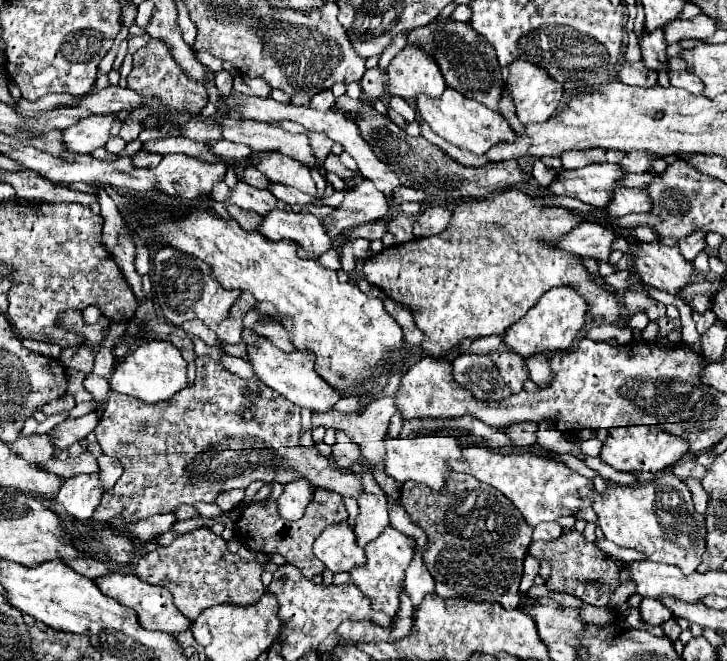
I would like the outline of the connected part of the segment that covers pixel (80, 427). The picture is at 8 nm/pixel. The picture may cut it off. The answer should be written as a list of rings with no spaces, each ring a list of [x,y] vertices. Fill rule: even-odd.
[[[94,412],[80,418],[68,418],[50,430],[52,446],[56,450],[68,450],[70,444],[86,438],[90,432],[94,432],[96,426],[98,426],[98,416]]]

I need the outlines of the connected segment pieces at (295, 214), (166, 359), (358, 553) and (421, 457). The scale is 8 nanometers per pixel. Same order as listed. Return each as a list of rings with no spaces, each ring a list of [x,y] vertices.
[[[270,210],[262,216],[258,230],[268,238],[278,242],[280,238],[290,238],[298,244],[302,256],[320,256],[332,246],[320,220],[312,214],[302,214],[298,210]]]
[[[148,340],[136,346],[130,356],[122,364],[116,366],[116,370],[110,376],[110,388],[114,392],[122,392],[128,396],[134,396],[144,402],[160,402],[168,400],[172,394],[188,386],[186,378],[186,362],[180,356],[180,350],[174,348],[166,340]]]
[[[346,522],[328,526],[314,542],[314,556],[326,564],[330,572],[348,572],[354,566],[362,566],[366,560],[364,550],[356,544],[352,526]]]
[[[398,436],[398,438],[386,438],[386,456],[384,456],[384,470],[388,476],[392,476],[398,482],[414,480],[428,484],[434,492],[440,492],[446,480],[448,460],[454,458],[458,460],[460,454],[460,444],[452,436]]]

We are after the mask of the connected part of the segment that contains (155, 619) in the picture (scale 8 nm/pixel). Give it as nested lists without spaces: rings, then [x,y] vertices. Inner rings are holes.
[[[106,574],[106,576],[100,576],[100,578],[94,578],[94,582],[102,590],[102,594],[118,600],[124,606],[130,606],[138,614],[138,622],[146,630],[160,630],[160,632],[180,634],[180,632],[188,630],[190,624],[192,624],[190,620],[186,620],[186,616],[182,616],[182,612],[178,612],[178,608],[174,608],[174,602],[170,600],[170,592],[166,592],[166,588],[144,584],[134,574],[128,574],[128,576],[126,574]]]

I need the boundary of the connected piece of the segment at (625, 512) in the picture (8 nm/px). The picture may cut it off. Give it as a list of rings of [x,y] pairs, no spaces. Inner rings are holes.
[[[656,474],[654,480],[632,486],[612,484],[604,494],[596,492],[592,508],[606,540],[634,548],[652,562],[674,562],[684,574],[692,574],[700,564],[706,526],[702,514],[694,510],[688,486],[674,474]]]

